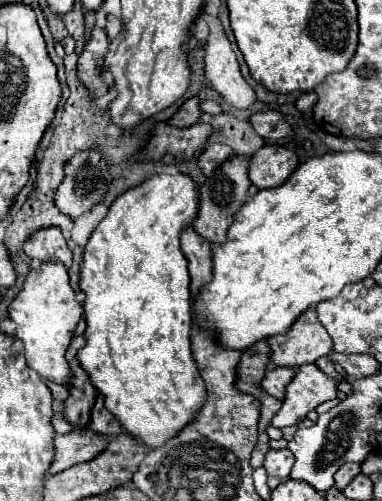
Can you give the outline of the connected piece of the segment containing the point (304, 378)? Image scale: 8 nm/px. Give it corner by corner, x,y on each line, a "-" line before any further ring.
302,365
286,387
282,409
274,415
272,425
278,429
298,425
306,413
328,399
336,399
336,381
330,381
316,365

